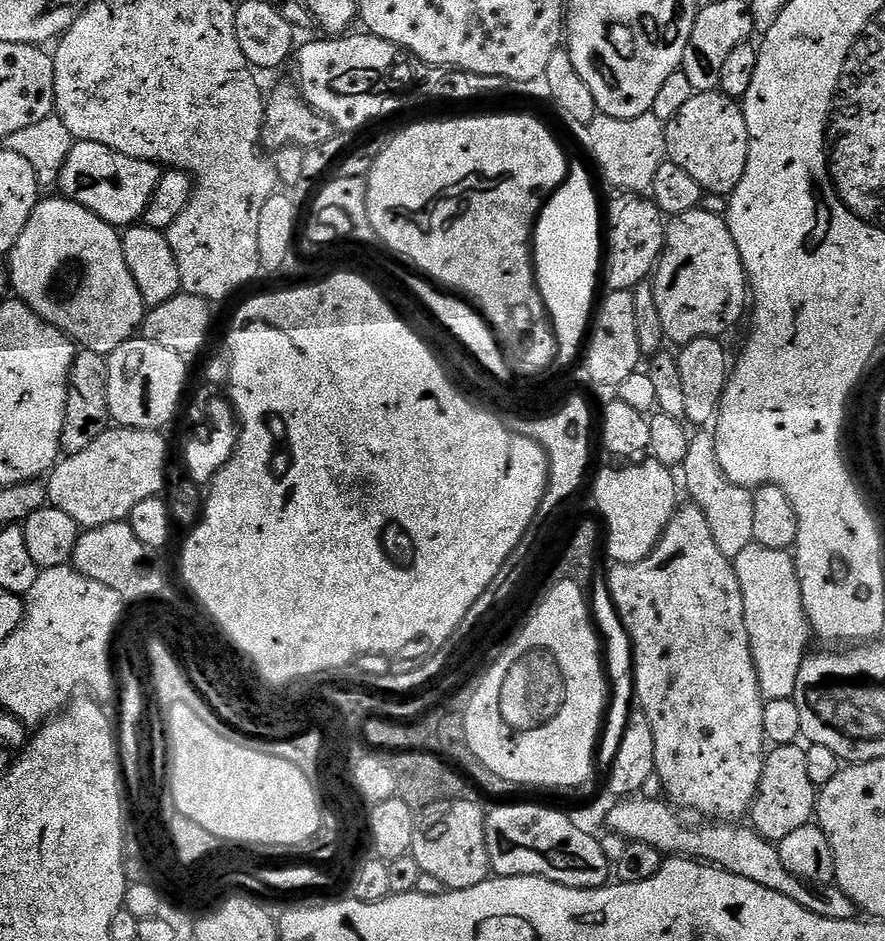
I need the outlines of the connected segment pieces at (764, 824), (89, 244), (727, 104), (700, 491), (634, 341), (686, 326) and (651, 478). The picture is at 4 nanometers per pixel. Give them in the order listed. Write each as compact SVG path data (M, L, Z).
M799 743L773 747L765 755L762 778L750 809L750 824L762 838L778 842L801 826L813 823L818 787L810 780L806 752Z
M59 194L41 199L30 214L18 242L10 253L11 291L38 318L42 318L59 332L67 334L69 340L81 349L96 352L107 357L118 346L133 339L141 331L146 315L146 305L126 266L126 254L122 250L122 236L111 224L107 224L98 214L78 206L78 202L66 200Z
M719 90L697 92L686 106L682 106L682 110L678 110L674 119L667 121L664 146L667 159L682 166L682 170L698 182L700 189L727 198L738 182L742 182L742 174L746 170L748 131L744 109L733 97L725 96Z
M700 430L689 439L686 458L682 462L687 475L687 497L702 510L710 525L714 542L724 557L733 560L743 549L754 542L754 500L753 491L730 482L718 464L715 435Z
M609 291L604 301L599 301L594 312L594 319L590 324L590 335L586 340L586 352L588 348L588 376L587 379L594 383L609 385L615 390L619 384L630 374L634 374L641 367L642 357L638 346L638 326L634 319L634 298L631 291L616 292Z
M704 211L687 212L667 225L664 250L650 280L664 335L676 346L703 336L723 337L723 332L745 319L750 304L748 276L727 219Z
M644 459L629 463L632 464L629 468L604 468L596 476L596 504L604 515L606 552L608 548L616 564L637 564L645 560L656 548L678 507L671 469L657 460Z

